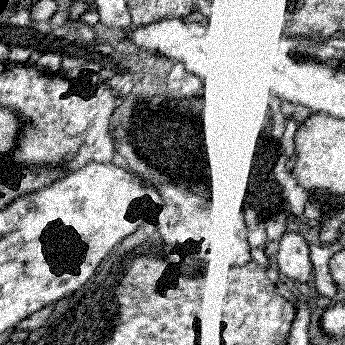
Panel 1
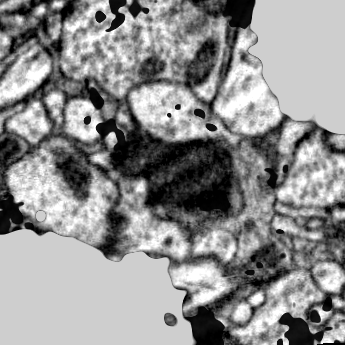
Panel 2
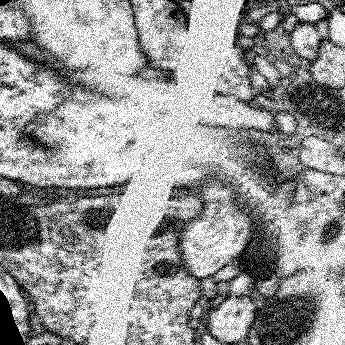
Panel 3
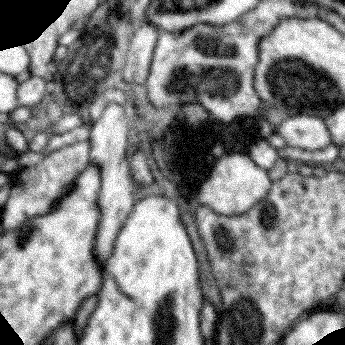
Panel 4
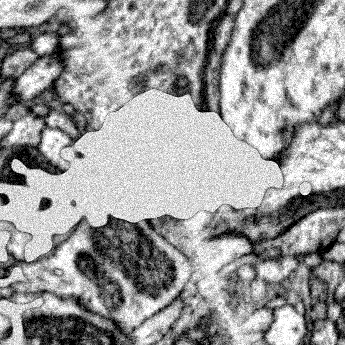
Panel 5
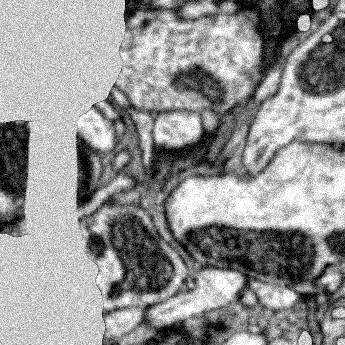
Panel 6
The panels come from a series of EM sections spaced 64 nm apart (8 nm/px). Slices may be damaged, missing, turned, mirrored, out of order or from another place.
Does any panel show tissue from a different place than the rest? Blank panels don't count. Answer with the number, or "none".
none

